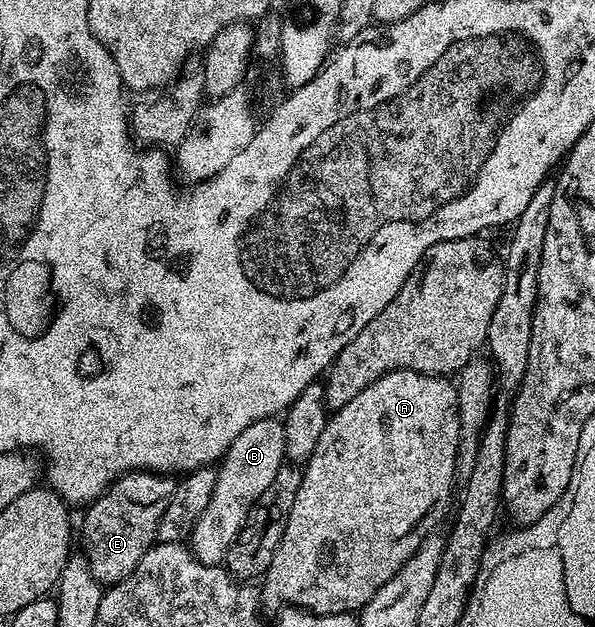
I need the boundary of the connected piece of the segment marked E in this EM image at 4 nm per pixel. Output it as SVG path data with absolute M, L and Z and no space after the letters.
M128 472L126 476L120 476L120 478L115 481L98 500L93 501L92 504L88 505L88 507L84 509L85 521L82 522L81 528L79 524L79 540L81 536L81 544L83 547L85 547L85 549L83 549L83 555L85 559L89 561L89 565L91 566L91 574L103 586L112 586L126 580L127 577L130 576L130 574L132 574L135 570L135 566L139 566L139 562L143 558L143 554L147 554L147 550L153 547L155 541L157 540L159 518L163 518L163 510L167 510L167 502L171 502L173 486L174 481L165 474L158 474L155 472Z

